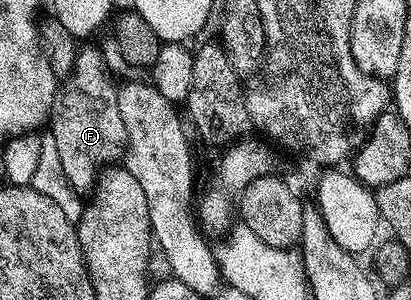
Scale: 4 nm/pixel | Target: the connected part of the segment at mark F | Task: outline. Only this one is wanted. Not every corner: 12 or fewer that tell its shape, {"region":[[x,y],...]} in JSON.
{"region":[[79,49],[50,110],[61,167],[93,191],[127,152],[119,87]]}

